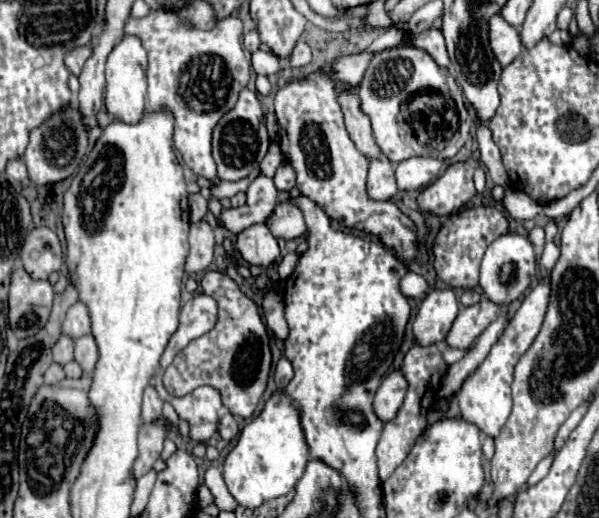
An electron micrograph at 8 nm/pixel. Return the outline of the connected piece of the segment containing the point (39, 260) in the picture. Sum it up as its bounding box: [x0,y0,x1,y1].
[22,227,62,279]

